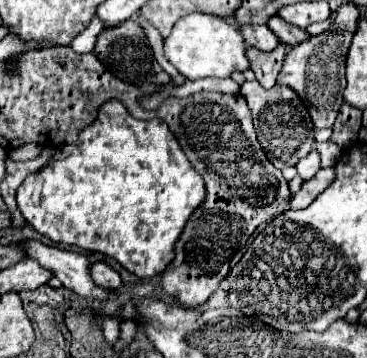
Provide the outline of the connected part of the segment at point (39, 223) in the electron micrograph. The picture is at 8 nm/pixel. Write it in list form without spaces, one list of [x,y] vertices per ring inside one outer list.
[[[106,101],[96,119],[84,127],[75,143],[56,150],[52,161],[28,175],[16,191],[16,203],[26,223],[54,243],[90,249],[116,259],[134,275],[154,277],[172,261],[174,241],[190,213],[202,203],[202,177],[192,169],[164,119],[134,119],[120,101]]]

